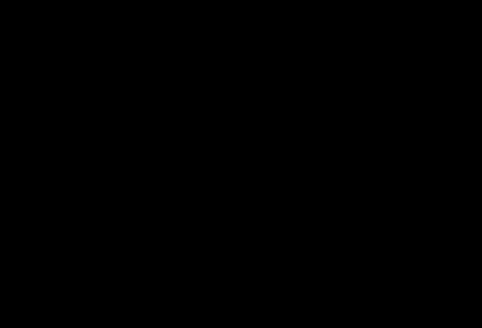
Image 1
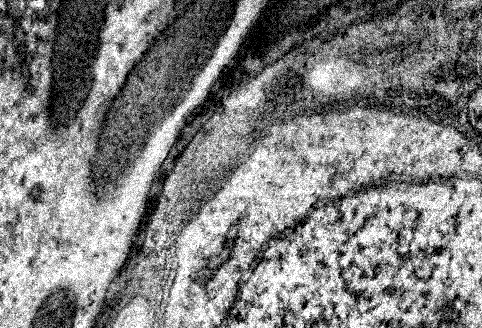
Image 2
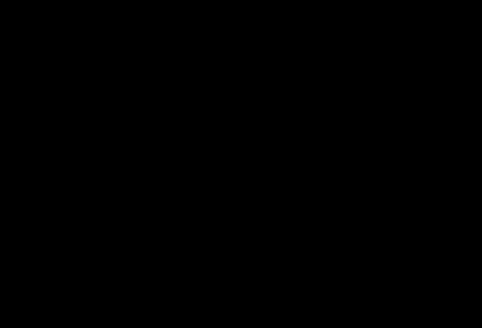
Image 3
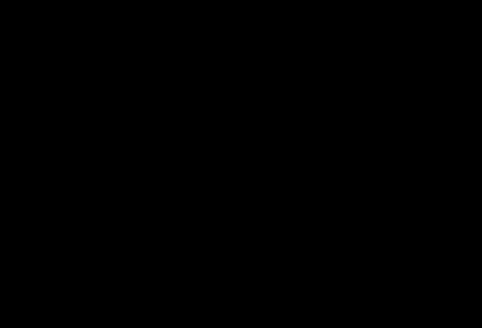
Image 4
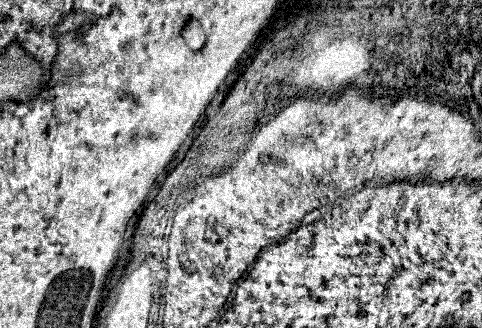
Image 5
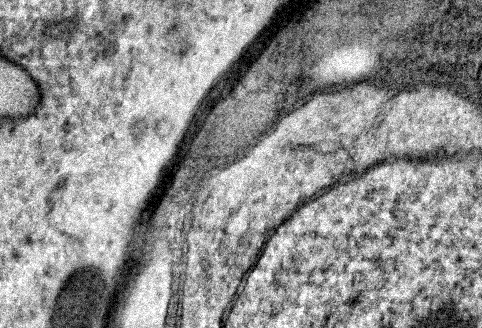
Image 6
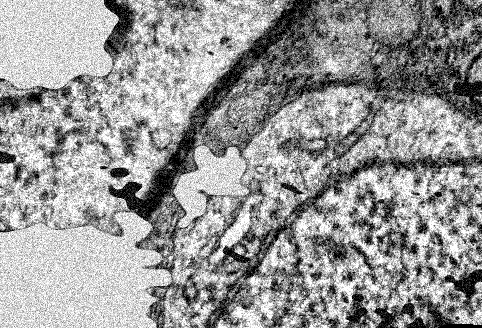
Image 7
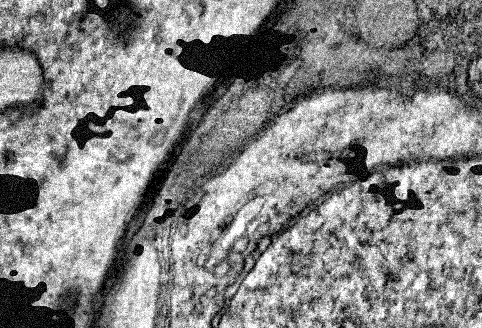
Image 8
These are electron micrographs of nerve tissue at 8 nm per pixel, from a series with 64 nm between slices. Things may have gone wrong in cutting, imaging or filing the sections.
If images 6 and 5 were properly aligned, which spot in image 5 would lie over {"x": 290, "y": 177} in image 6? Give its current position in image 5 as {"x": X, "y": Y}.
{"x": 276, "y": 196}

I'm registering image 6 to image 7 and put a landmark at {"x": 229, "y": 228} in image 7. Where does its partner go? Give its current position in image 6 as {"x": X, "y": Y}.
{"x": 233, "y": 221}

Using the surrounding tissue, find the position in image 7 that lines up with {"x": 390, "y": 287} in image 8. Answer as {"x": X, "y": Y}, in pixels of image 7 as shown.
{"x": 395, "y": 283}

